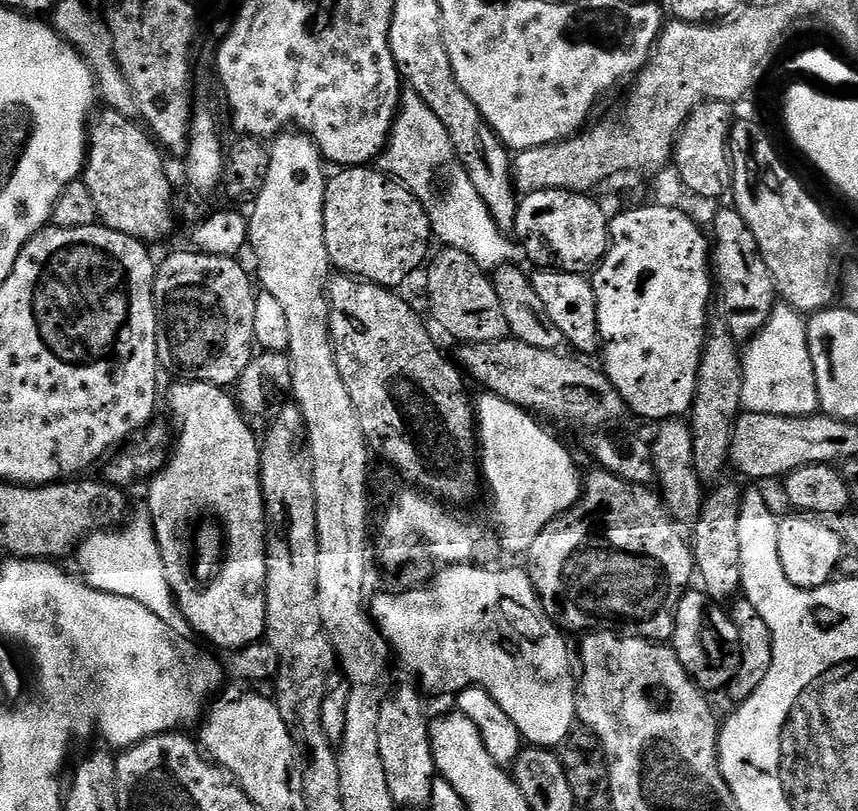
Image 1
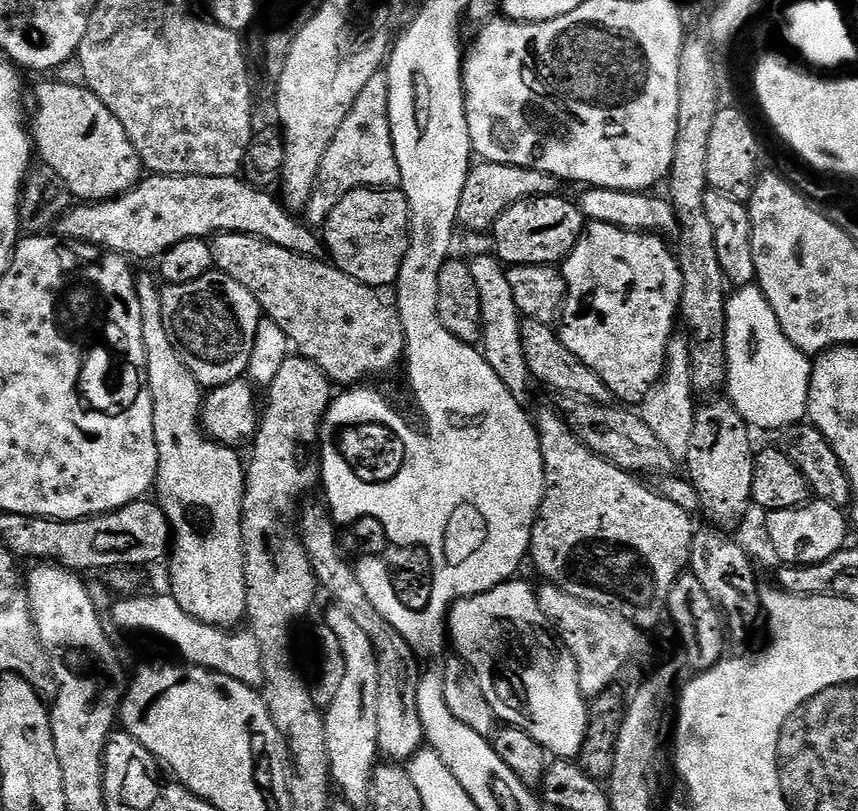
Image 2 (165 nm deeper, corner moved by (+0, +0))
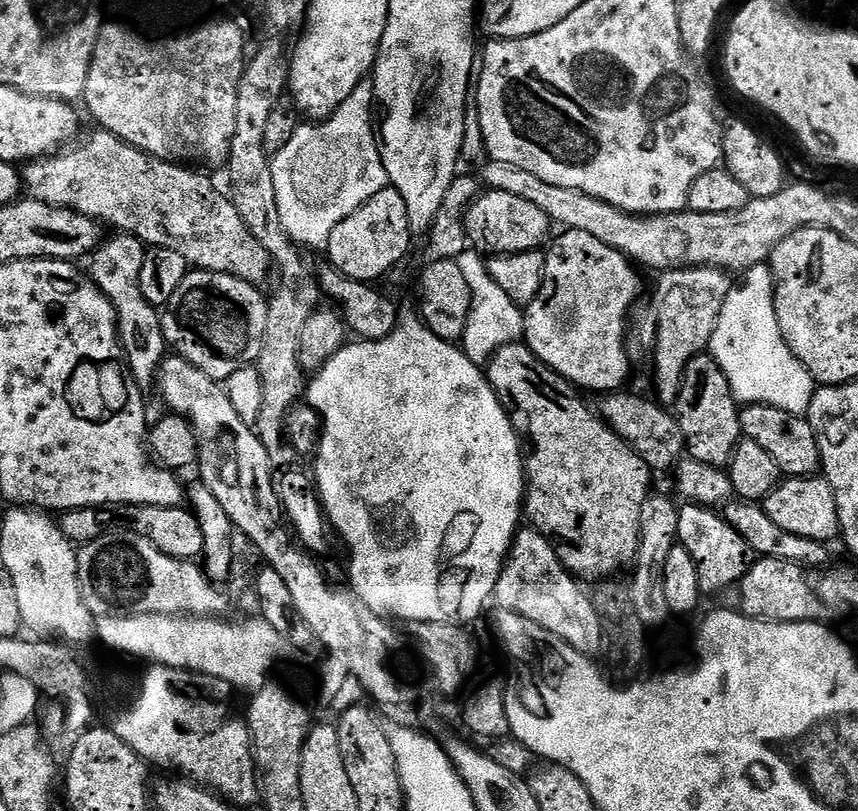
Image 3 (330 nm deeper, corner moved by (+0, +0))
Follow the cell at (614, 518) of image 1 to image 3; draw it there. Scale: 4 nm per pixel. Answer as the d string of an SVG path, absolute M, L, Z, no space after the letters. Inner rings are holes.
M523 342L502 346L501 349L493 353L492 358L486 365L486 375L490 386L495 390L496 396L502 402L502 406L508 411L512 417L512 425L516 428L516 435L521 437L526 445L526 459L524 462L524 474L526 477L526 516L530 519L531 527L540 532L547 540L552 543L552 549L558 554L558 558L562 562L562 566L566 571L571 572L577 580L587 582L611 581L613 578L619 577L618 574L623 568L631 569L636 562L638 554L638 546L640 545L640 519L643 514L643 505L648 501L650 493L653 491L652 479L654 473L648 467L648 463L642 459L636 451L622 438L618 438L618 434L614 434L614 430L608 427L595 411L588 409L588 404L584 400L579 400L575 396L575 391L569 390L568 381L562 379L553 368L547 368L539 358L533 354L528 345Z

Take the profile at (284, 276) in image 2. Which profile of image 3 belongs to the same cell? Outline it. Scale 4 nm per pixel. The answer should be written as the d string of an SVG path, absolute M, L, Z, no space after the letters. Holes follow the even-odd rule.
M96 130L81 148L76 147L69 147L43 160L31 161L22 172L23 191L38 202L55 208L69 208L92 220L99 220L104 226L113 224L121 233L138 237L145 246L177 251L196 270L230 274L257 286L263 285L268 271L269 274L273 271L272 259L262 243L254 238L242 222L231 199L225 193L223 196L203 176L203 171L147 156L125 140L119 140L112 132L103 130Z

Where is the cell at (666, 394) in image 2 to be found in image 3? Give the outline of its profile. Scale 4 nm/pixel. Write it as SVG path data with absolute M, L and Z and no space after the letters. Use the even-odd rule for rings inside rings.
M683 268L659 273L656 284L656 392L659 403L675 405L688 364L711 345L718 314L734 286L723 268Z

